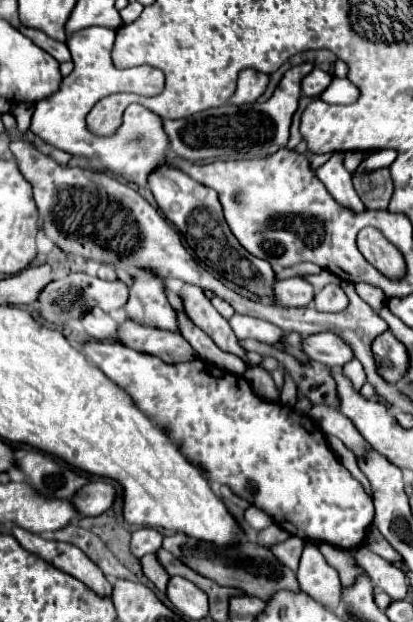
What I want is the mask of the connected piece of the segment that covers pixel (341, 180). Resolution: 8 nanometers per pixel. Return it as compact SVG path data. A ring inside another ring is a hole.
M334 153L322 167L314 169L316 177L324 183L328 193L344 207L348 207L354 213L364 213L366 207L360 201L358 193L354 191L352 185L352 173L346 171L344 167L344 153Z

